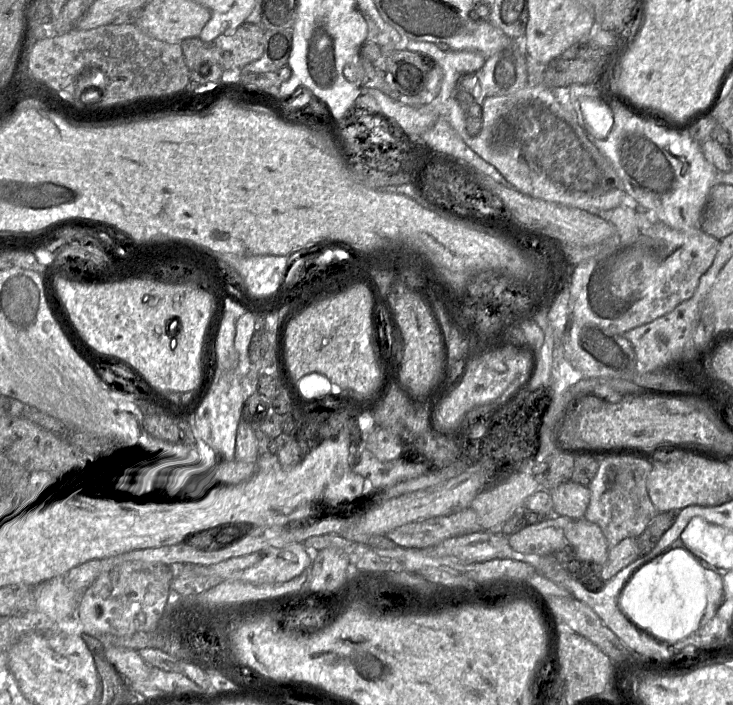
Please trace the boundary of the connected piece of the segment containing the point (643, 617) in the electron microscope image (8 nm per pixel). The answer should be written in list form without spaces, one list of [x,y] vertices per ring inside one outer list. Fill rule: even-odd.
[[[676,546],[640,569],[616,603],[625,617],[638,629],[652,637],[674,644],[703,625],[703,613],[708,603],[708,583],[705,568],[684,546]]]

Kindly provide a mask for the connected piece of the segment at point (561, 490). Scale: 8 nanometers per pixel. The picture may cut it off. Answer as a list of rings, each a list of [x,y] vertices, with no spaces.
[[[570,480],[550,490],[549,494],[553,502],[553,515],[572,520],[584,518],[591,495],[588,487]]]

